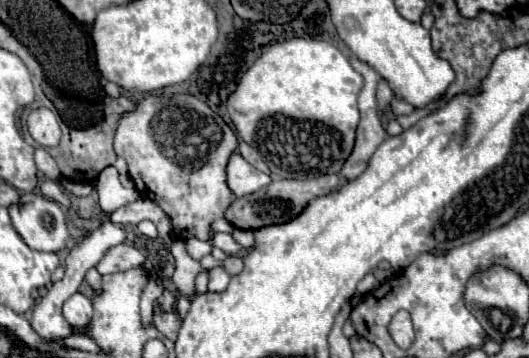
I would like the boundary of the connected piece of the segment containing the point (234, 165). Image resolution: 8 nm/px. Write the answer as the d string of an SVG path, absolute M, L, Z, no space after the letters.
M232 153L228 167L226 167L226 183L228 189L234 193L234 197L244 197L250 193L256 193L258 189L266 187L272 179L264 173L260 173L256 167L246 163L240 153Z

